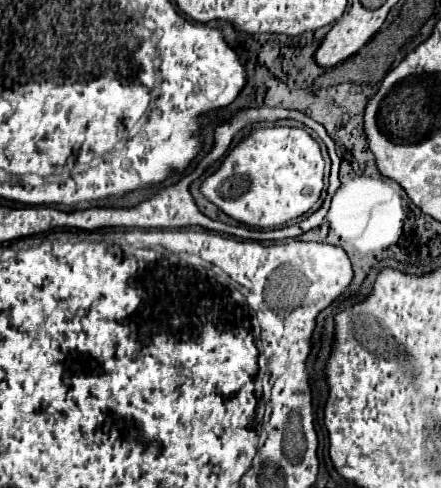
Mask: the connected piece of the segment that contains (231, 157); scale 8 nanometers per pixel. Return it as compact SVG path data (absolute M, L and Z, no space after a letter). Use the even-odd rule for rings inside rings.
M261 126L253 128L227 152L221 168L203 180L199 190L237 222L275 228L313 208L323 190L323 166L319 144L303 128Z

